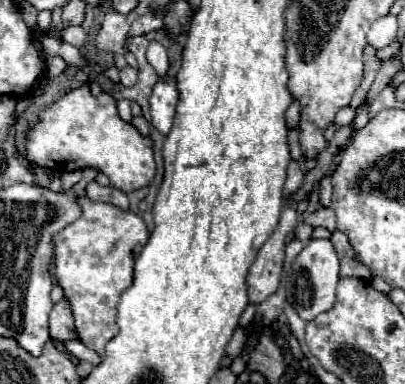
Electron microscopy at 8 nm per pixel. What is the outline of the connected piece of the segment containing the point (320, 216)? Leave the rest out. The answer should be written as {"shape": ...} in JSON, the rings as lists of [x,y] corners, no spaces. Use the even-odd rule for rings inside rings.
{"shape":[[[320,207],[312,213],[306,213],[304,215],[304,221],[312,227],[326,227],[328,231],[334,231],[336,229],[336,217],[334,217],[334,211],[332,209],[326,209],[326,207]]]}

